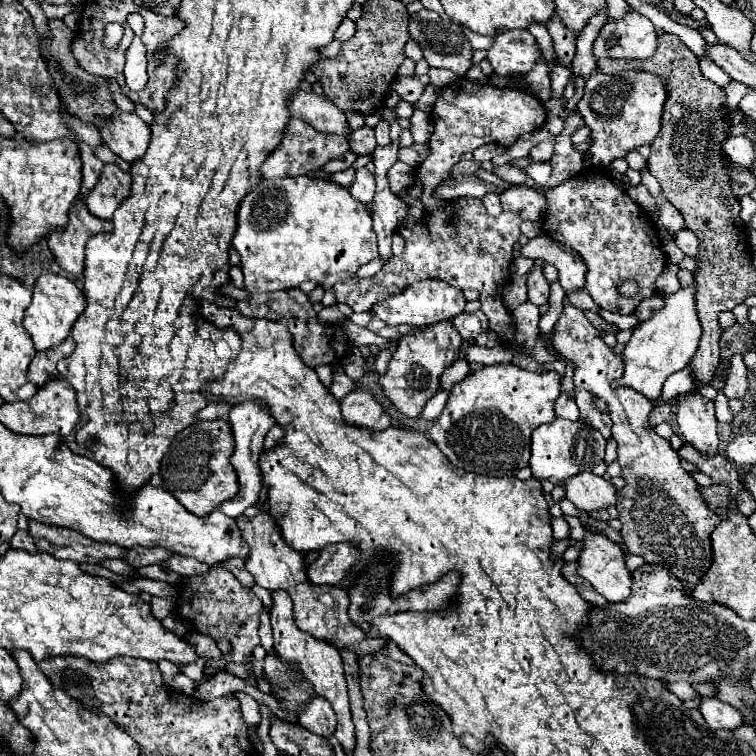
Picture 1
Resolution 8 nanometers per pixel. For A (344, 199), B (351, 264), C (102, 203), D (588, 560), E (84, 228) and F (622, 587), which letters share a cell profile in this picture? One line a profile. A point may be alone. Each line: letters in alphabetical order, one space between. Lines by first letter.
A B
C
D F
E

